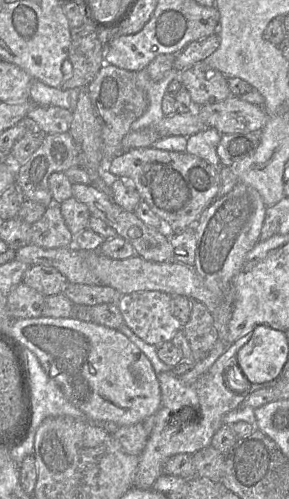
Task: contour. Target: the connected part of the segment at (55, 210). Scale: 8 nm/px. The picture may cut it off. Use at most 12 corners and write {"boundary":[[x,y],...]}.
{"boundary":[[60,204],[31,225],[31,244],[74,246]]}

